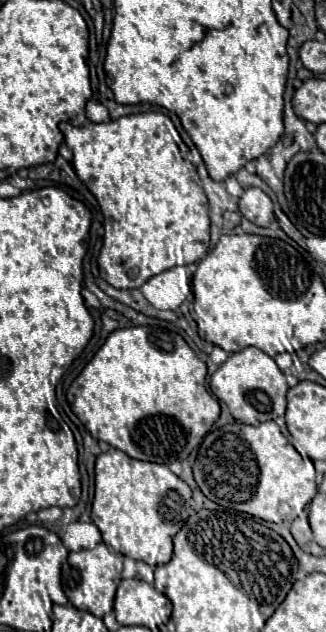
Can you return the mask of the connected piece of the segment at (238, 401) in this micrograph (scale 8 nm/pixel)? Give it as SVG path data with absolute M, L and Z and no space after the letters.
M246 347L238 353L232 353L210 377L210 391L228 405L236 421L248 423L248 425L276 421L282 427L282 433L288 437L288 431L284 427L288 383L284 373L274 363L274 359L264 351L260 351L258 347Z

